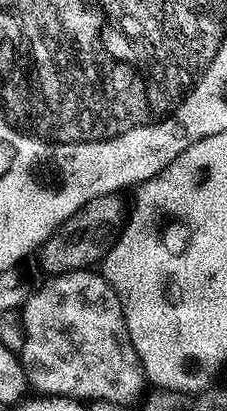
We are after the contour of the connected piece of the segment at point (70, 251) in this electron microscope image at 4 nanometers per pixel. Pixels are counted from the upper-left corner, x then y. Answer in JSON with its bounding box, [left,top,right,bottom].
[40,194,126,274]

